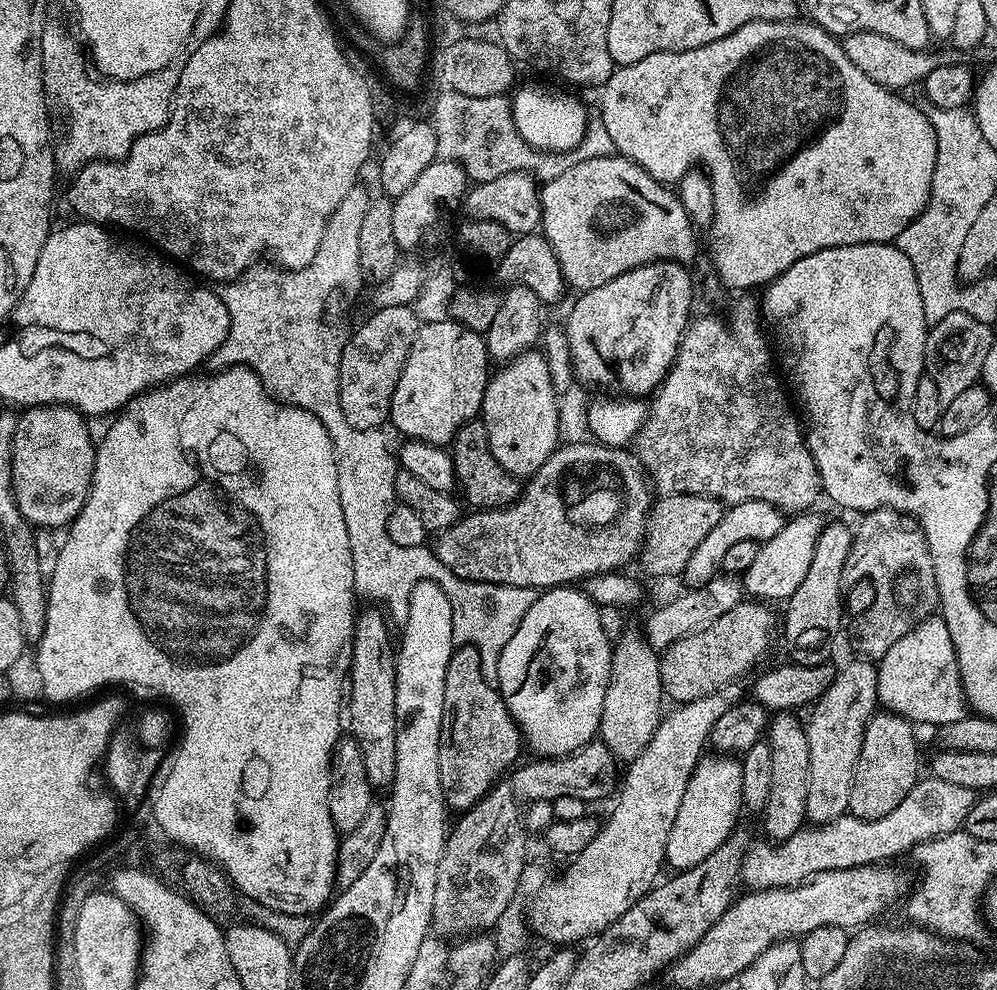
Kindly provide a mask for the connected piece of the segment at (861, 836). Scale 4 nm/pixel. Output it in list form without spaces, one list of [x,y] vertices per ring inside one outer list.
[[[929,775],[917,780],[910,794],[906,794],[906,798],[902,798],[902,802],[898,802],[890,814],[877,820],[863,820],[845,814],[836,820],[800,828],[790,838],[779,843],[753,843],[744,855],[740,880],[748,883],[747,887],[752,890],[791,888],[826,870],[846,870],[863,864],[893,861],[891,859],[894,856],[909,853],[923,840],[932,840],[947,832],[961,831],[966,814],[970,814],[977,799],[977,789],[956,786],[954,782],[942,781],[937,776]]]

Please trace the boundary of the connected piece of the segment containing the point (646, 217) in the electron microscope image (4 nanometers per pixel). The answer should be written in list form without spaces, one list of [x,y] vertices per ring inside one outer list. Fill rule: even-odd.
[[[611,155],[588,156],[540,188],[540,228],[558,258],[564,283],[569,289],[595,288],[623,272],[643,264],[653,264],[656,260],[689,262],[696,256],[697,229],[686,214],[679,195],[628,156]]]

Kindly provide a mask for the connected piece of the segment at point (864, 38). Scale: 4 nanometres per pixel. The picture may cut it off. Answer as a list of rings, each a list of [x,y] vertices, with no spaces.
[[[874,31],[847,33],[841,41],[841,48],[868,78],[893,90],[902,90],[900,88],[914,82],[921,83],[926,74],[930,74],[931,70],[936,70],[938,66],[961,64],[964,60],[963,51],[953,44],[936,49],[915,49],[902,46],[901,43]]]

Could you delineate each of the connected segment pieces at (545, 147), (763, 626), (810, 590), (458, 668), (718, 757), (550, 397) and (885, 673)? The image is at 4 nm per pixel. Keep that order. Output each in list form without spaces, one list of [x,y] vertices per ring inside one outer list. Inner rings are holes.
[[[524,84],[516,93],[511,93],[514,126],[529,149],[541,148],[544,152],[560,152],[574,145],[584,132],[588,112],[584,109],[583,102],[574,93],[567,92],[572,90],[556,84]]]
[[[744,598],[726,614],[713,622],[712,626],[702,630],[700,633],[691,633],[688,636],[678,637],[677,640],[659,653],[660,677],[664,687],[665,697],[677,705],[685,704],[691,700],[704,698],[706,694],[718,692],[725,684],[739,681],[740,675],[747,668],[752,668],[768,652],[772,644],[772,631],[777,631],[778,616],[771,612],[769,605],[757,602],[752,598]]]
[[[840,522],[825,523],[815,543],[809,569],[798,585],[798,590],[794,590],[794,594],[786,601],[788,609],[784,616],[782,612],[782,632],[784,628],[784,636],[793,648],[791,659],[795,663],[819,661],[822,656],[819,648],[831,638],[832,632],[840,628],[840,615],[846,612],[842,603],[842,585],[845,583],[842,572],[844,568],[846,570],[852,542],[853,531],[850,526],[848,528]]]
[[[475,644],[457,647],[446,666],[438,774],[442,778],[444,802],[449,809],[473,808],[521,759],[520,725],[510,714],[510,710],[504,705],[504,699],[490,680],[488,685],[484,668],[480,665],[480,652],[481,649]]]
[[[705,754],[696,763],[690,782],[686,782],[686,794],[678,806],[678,818],[670,830],[664,855],[667,867],[683,870],[698,866],[702,858],[710,858],[730,833],[736,831],[740,808],[745,807],[742,798],[742,766],[732,754]]]
[[[525,350],[519,352],[511,360],[501,363],[500,368],[491,373],[488,378],[488,385],[484,391],[484,401],[480,407],[478,416],[484,421],[488,448],[494,454],[496,461],[511,476],[517,478],[531,478],[550,458],[550,454],[555,452],[561,443],[560,437],[560,408],[556,405],[558,393],[552,385],[550,378],[550,366],[546,362],[543,351]]]
[[[933,614],[919,620],[886,650],[876,669],[876,699],[887,711],[905,716],[917,725],[943,726],[964,719],[968,702],[964,699],[954,642],[943,616]]]

